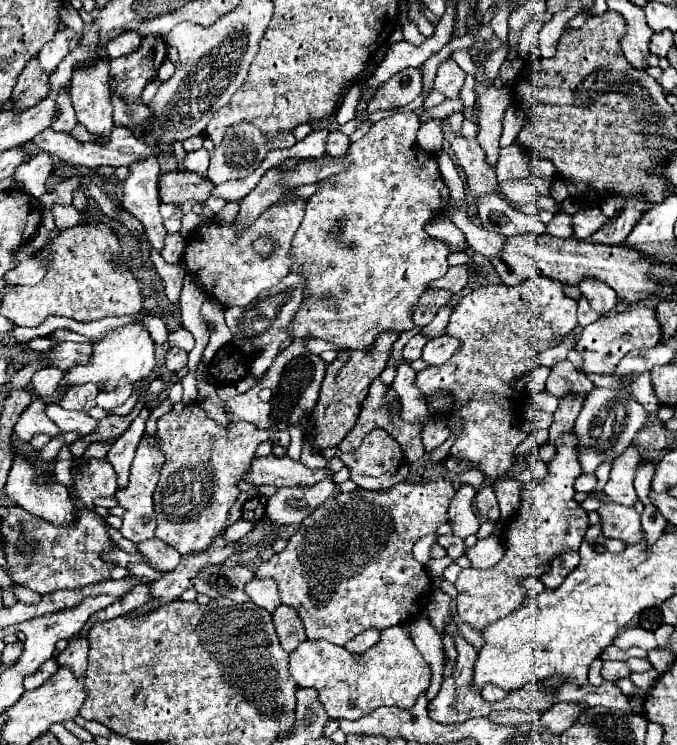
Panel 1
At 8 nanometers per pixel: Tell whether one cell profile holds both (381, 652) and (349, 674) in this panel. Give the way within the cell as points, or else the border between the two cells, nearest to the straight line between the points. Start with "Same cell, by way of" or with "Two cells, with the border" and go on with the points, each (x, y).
Same cell, by way of (368, 670)

